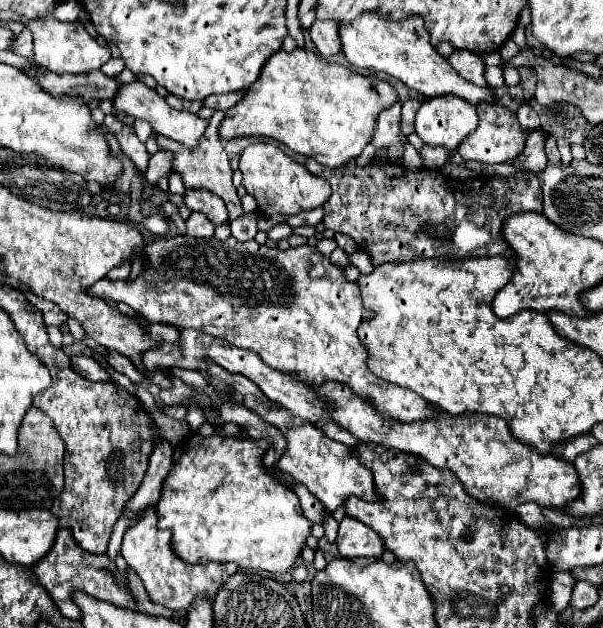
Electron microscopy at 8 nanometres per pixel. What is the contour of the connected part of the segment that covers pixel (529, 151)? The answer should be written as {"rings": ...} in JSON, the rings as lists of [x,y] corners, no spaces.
{"rings":[[[532,132],[526,140],[526,148],[522,150],[522,154],[516,156],[516,160],[512,162],[518,170],[522,172],[542,172],[546,170],[548,162],[546,162],[546,154],[544,154],[544,134],[542,132]]]}

